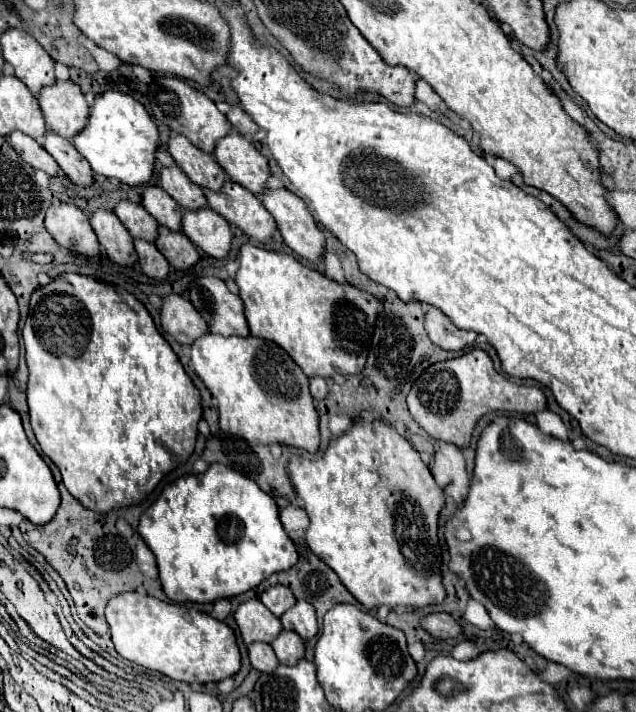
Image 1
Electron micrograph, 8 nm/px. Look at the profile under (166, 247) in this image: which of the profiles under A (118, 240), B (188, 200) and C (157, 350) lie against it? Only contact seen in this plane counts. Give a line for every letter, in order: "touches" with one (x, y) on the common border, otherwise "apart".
A: apart
B: apart
C: apart

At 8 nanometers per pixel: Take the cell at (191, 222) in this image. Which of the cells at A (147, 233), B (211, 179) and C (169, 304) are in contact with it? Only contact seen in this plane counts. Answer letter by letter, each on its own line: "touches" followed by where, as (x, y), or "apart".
A: apart
B: apart
C: apart

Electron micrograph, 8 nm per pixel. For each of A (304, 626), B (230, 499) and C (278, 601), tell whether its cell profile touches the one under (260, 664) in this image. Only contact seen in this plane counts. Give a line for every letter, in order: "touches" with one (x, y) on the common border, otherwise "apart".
A: apart
B: apart
C: apart

